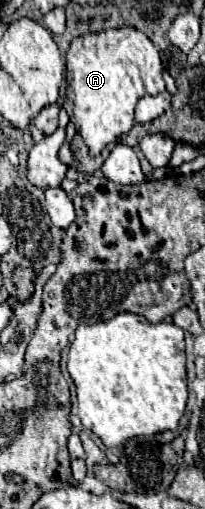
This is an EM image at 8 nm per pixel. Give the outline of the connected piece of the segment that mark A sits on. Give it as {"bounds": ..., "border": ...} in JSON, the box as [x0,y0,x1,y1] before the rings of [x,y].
{"bounds":[67,26,165,156],"border":[[[133,26],[109,28],[97,34],[73,38],[67,50],[67,98],[73,102],[73,118],[91,156],[127,136],[133,128],[133,108],[143,96],[165,90],[159,50]]]}

